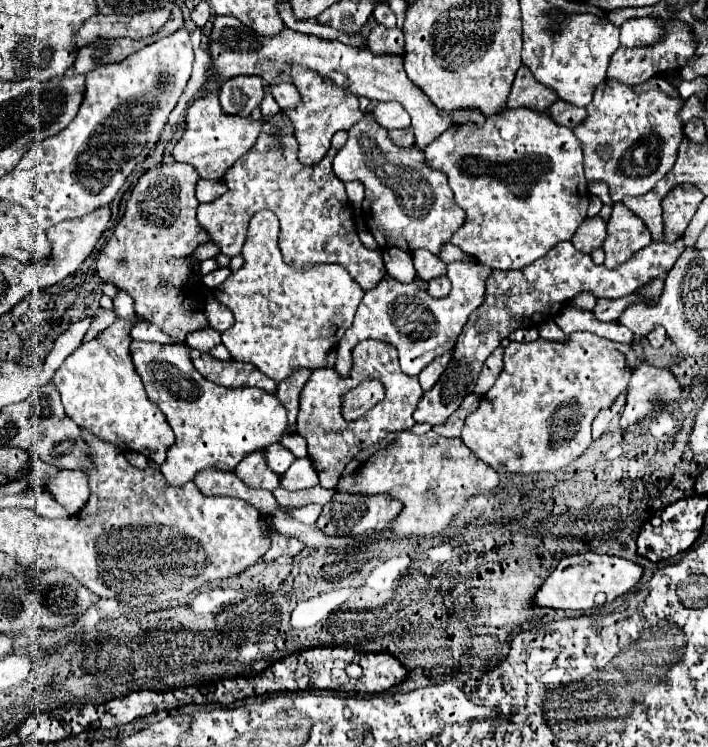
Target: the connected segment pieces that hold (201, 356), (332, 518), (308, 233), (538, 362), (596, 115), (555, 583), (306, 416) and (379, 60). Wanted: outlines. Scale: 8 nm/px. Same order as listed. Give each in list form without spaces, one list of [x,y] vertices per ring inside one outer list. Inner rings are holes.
[[[191,350],[189,352],[193,366],[197,368],[197,372],[201,372],[201,376],[205,376],[211,382],[223,384],[223,386],[255,386],[261,388],[265,392],[275,394],[277,392],[277,382],[267,378],[261,370],[257,370],[251,364],[245,362],[235,362],[235,360],[227,360],[221,362],[217,358],[213,358],[207,352],[199,352],[199,350]]]
[[[337,492],[329,504],[323,506],[323,514],[319,516],[317,524],[325,534],[365,534],[367,530],[385,530],[393,524],[397,514],[401,512],[403,502],[395,500],[387,494],[377,496],[365,496],[365,494],[349,494],[349,492]]]
[[[281,112],[271,120],[263,120],[261,138],[257,138],[257,144],[249,154],[237,160],[237,164],[223,178],[229,190],[209,204],[199,204],[199,224],[207,230],[211,240],[223,248],[223,254],[233,258],[241,254],[251,216],[259,210],[271,210],[281,222],[279,248],[285,264],[299,270],[317,264],[339,264],[363,290],[375,288],[387,274],[383,256],[381,252],[369,250],[359,242],[345,184],[337,180],[331,168],[335,154],[345,146],[345,142],[347,132],[337,132],[321,164],[305,168],[297,160],[297,142],[293,140],[289,120],[285,120]]]
[[[575,332],[569,342],[511,342],[505,348],[503,372],[495,386],[481,398],[479,408],[469,414],[461,440],[471,448],[483,462],[493,466],[499,474],[531,474],[531,472],[555,472],[575,458],[579,458],[591,440],[591,422],[601,408],[607,408],[615,398],[627,390],[629,378],[639,364],[629,344],[611,342],[591,332]]]
[[[607,78],[593,94],[593,102],[585,108],[587,118],[573,128],[583,146],[583,166],[589,182],[609,184],[613,202],[625,196],[643,196],[673,168],[679,144],[685,136],[679,110],[685,100],[671,98],[665,92],[635,92],[619,80]]]
[[[583,552],[575,556],[565,556],[551,576],[543,582],[539,592],[533,598],[535,606],[541,608],[561,608],[561,610],[587,610],[596,605],[613,602],[615,598],[629,592],[641,578],[643,568],[635,562],[609,556],[609,554],[593,554]],[[603,592],[603,593],[599,593]],[[596,596],[596,597],[595,597]]]
[[[363,340],[353,350],[353,376],[351,380],[341,380],[333,368],[317,370],[309,376],[303,392],[301,392],[301,408],[297,416],[299,434],[309,444],[309,458],[317,460],[317,474],[323,488],[335,488],[345,466],[363,450],[375,442],[381,442],[389,432],[409,430],[415,420],[413,412],[423,396],[419,380],[413,376],[405,376],[399,368],[397,352],[389,348],[389,344],[381,344],[379,340]],[[363,380],[379,380],[385,386],[385,398],[357,420],[345,420],[341,414],[341,398]]]
[[[233,16],[215,18],[209,48],[213,54],[215,74],[219,74],[221,80],[229,80],[235,74],[251,74],[263,78],[265,82],[273,82],[275,76],[285,72],[289,64],[301,64],[337,82],[337,86],[353,92],[355,96],[367,96],[369,100],[377,102],[395,100],[403,104],[403,108],[411,116],[411,126],[415,130],[417,146],[421,148],[427,148],[437,136],[441,136],[447,128],[455,124],[467,124],[473,118],[477,126],[485,124],[485,118],[479,112],[439,112],[439,108],[433,106],[433,102],[415,84],[411,84],[411,80],[405,74],[401,56],[373,56],[369,48],[353,48],[339,42],[327,42],[317,36],[297,34],[289,28],[283,28],[281,34],[277,36],[265,38],[253,32],[251,28],[245,28]]]

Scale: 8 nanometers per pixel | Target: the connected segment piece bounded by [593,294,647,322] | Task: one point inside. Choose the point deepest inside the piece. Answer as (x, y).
(606, 310)

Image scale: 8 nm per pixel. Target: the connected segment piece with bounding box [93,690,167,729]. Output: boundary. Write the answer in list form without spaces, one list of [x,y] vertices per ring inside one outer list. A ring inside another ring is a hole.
[[[139,690],[109,700],[99,708],[93,708],[93,712],[97,712],[97,722],[101,728],[110,729],[126,725],[139,716],[147,716],[161,708],[167,708],[162,692]]]

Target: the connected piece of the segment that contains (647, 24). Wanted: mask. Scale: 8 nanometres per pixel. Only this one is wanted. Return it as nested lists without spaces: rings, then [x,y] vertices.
[[[633,18],[621,26],[621,46],[643,48],[663,40],[665,30],[653,18]]]

